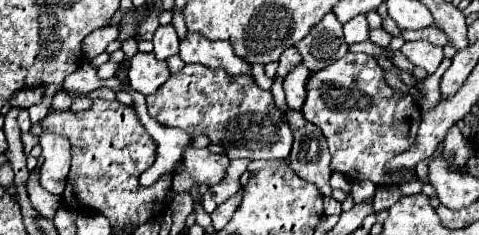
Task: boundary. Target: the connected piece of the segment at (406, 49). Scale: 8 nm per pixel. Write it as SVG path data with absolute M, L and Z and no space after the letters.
M417 40L417 42L405 42L401 52L407 56L407 60L413 64L413 66L419 66L419 68L425 68L427 72L435 72L443 60L443 48L439 46L433 46L425 40Z

